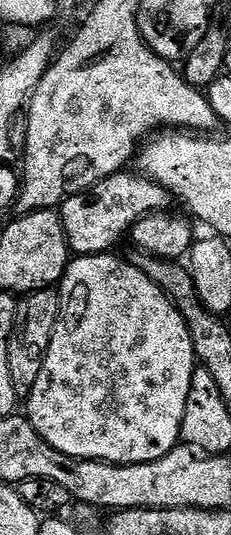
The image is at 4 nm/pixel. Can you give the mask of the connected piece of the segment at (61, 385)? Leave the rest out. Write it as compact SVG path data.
M116 254L103 256L76 256L64 272L64 279L58 285L60 293L60 317L54 330L54 338L50 338L50 350L46 354L46 362L42 362L42 374L38 374L38 382L34 382L34 390L26 397L28 412L26 418L38 430L38 434L54 450L62 450L62 454L70 454L70 458L79 460L101 460L107 464L141 464L154 462L158 458L166 458L170 450L181 443L180 431L182 418L186 414L186 398L190 398L190 382L194 378L198 361L196 351L190 338L188 324L182 318L171 298L152 281L135 263L119 260Z

